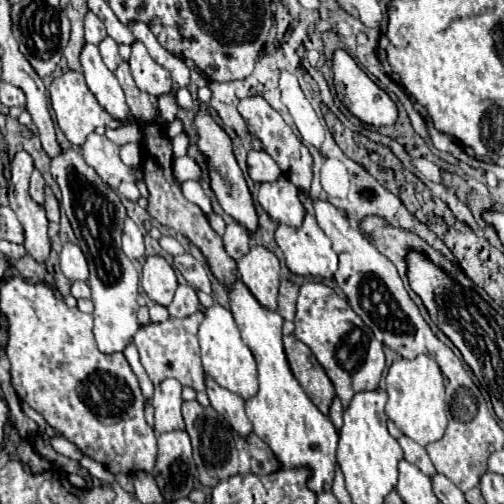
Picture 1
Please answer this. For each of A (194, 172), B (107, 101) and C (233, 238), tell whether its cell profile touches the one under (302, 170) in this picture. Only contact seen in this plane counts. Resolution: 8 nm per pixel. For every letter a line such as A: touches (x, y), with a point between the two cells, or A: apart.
A: apart
B: apart
C: apart

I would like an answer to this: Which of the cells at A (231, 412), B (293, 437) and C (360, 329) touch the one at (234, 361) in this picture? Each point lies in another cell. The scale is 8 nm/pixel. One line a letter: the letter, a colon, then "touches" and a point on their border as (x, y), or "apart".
A: touches (225, 388)
B: touches (250, 351)
C: apart

